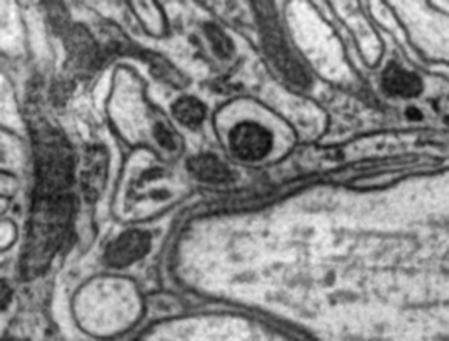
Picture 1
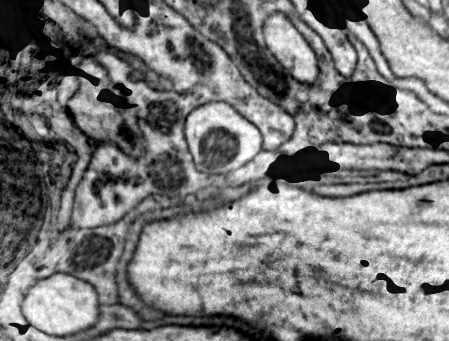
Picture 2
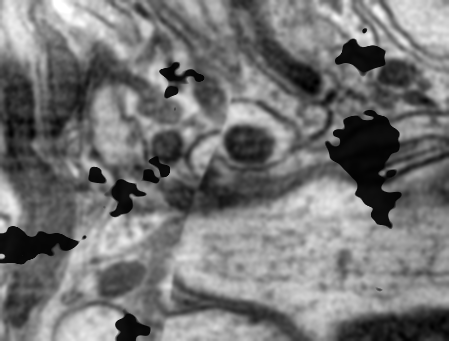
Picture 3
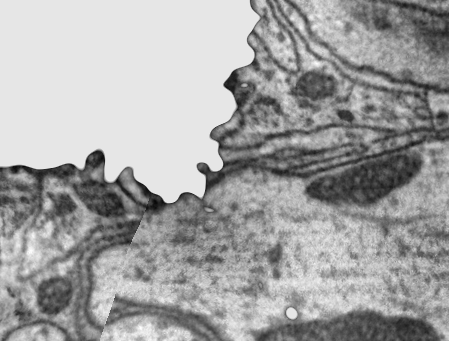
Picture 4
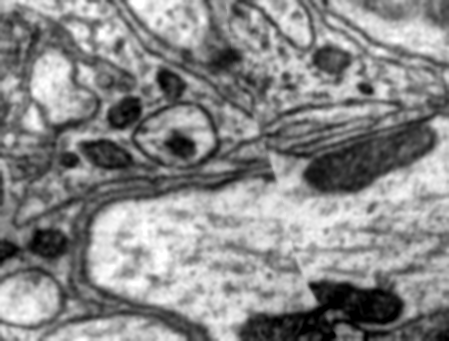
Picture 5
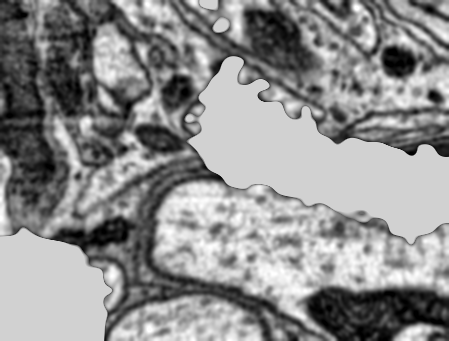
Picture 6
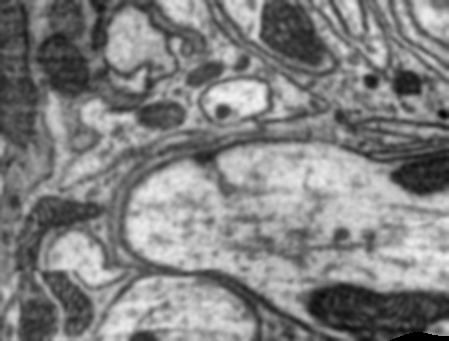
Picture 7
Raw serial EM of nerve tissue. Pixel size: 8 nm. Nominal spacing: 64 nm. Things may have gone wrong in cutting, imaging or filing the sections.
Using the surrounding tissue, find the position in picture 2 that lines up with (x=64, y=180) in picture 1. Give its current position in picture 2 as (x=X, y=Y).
(x=28, y=177)

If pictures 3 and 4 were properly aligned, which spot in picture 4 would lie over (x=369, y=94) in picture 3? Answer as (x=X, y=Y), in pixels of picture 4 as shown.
(x=285, y=103)

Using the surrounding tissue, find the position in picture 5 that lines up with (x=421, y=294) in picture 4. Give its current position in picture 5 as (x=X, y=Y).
(x=392, y=268)

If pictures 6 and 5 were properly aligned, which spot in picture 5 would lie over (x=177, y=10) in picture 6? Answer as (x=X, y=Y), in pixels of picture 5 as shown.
(x=133, y=35)

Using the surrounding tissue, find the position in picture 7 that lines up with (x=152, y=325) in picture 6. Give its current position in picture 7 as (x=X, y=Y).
(x=165, y=295)

